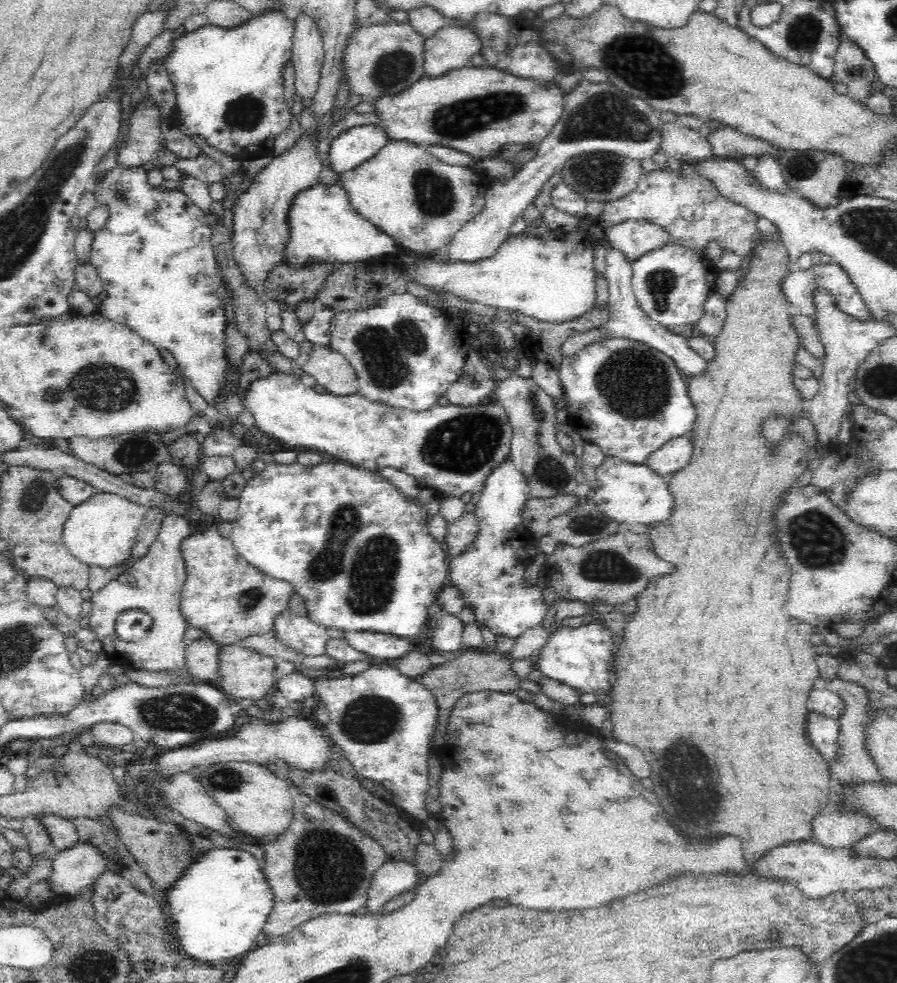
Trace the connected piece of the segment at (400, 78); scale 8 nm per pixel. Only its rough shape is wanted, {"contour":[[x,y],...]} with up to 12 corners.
{"contour":[[389,16],[343,56],[349,94],[374,102],[426,75],[425,40]]}

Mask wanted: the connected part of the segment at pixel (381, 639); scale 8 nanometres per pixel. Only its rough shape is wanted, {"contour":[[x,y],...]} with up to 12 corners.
{"contour":[[348,631],[348,644],[374,658],[400,658],[408,640],[393,634]]}

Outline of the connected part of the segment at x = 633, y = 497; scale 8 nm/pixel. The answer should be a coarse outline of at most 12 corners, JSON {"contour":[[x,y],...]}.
{"contour":[[606,457],[598,508],[618,525],[671,521],[674,497],[648,463]]}

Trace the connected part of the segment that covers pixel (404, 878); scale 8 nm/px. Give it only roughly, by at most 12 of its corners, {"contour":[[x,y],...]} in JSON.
{"contour":[[388,858],[373,874],[365,905],[377,910],[414,889],[412,861]]}

